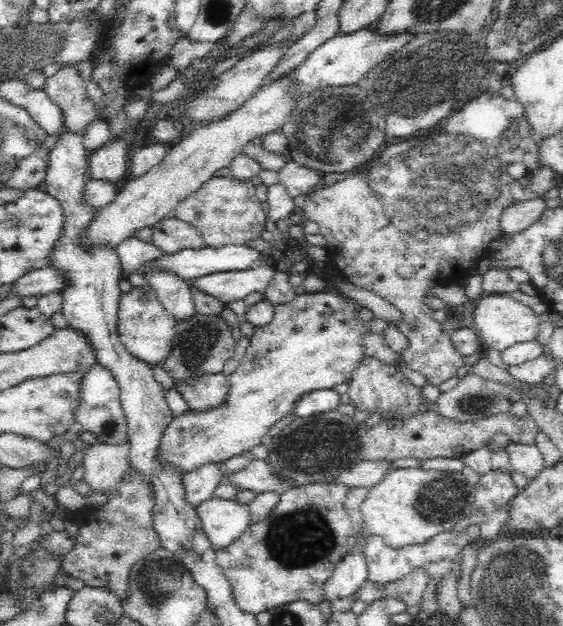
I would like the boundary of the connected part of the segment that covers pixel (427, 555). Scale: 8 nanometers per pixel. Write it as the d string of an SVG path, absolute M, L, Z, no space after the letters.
M471 524L457 532L453 530L441 532L423 544L394 549L386 545L380 536L371 534L365 539L365 544L363 544L363 558L365 559L365 567L367 567L366 580L387 583L405 579L413 571L422 569L427 574L428 580L436 582L436 588L449 575L455 575L455 579L458 582L462 572L461 551L470 542L480 541L480 536L479 524Z

